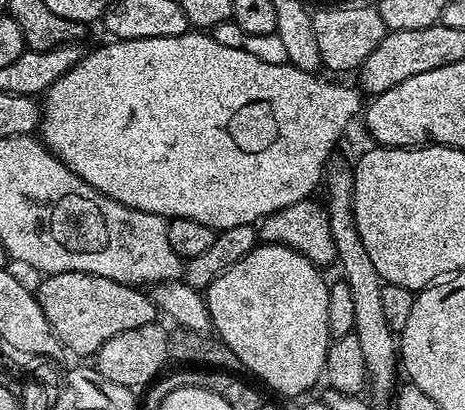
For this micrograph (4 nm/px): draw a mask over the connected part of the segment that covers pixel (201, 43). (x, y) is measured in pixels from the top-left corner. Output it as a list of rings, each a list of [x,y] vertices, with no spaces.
[[[191,30],[180,34],[176,38],[140,38],[139,40],[114,40],[106,42],[103,48],[94,48],[91,52],[87,51],[81,60],[76,62],[76,66],[72,66],[72,70],[68,70],[68,74],[64,74],[60,78],[56,78],[56,82],[52,82],[52,86],[45,92],[44,99],[40,104],[40,139],[50,153],[60,162],[64,162],[70,169],[76,173],[81,180],[88,182],[88,186],[92,186],[96,190],[100,190],[100,194],[104,194],[108,198],[112,198],[116,202],[120,202],[129,208],[136,210],[144,210],[148,214],[156,214],[167,218],[192,218],[192,222],[204,222],[204,226],[215,230],[231,228],[232,226],[244,226],[245,224],[257,225],[266,216],[272,215],[274,212],[284,210],[288,206],[292,206],[301,200],[309,200],[315,195],[314,191],[319,191],[320,185],[324,180],[324,173],[327,171],[326,159],[334,152],[334,147],[338,144],[338,139],[346,132],[346,127],[354,120],[354,115],[361,113],[364,108],[363,93],[357,87],[349,88],[346,84],[329,84],[326,80],[321,80],[320,75],[313,72],[305,72],[298,69],[296,65],[289,62],[284,64],[273,64],[272,62],[260,62],[260,58],[248,54],[245,47],[233,48],[232,46],[220,46],[220,42],[216,42],[209,34],[202,30]]]

